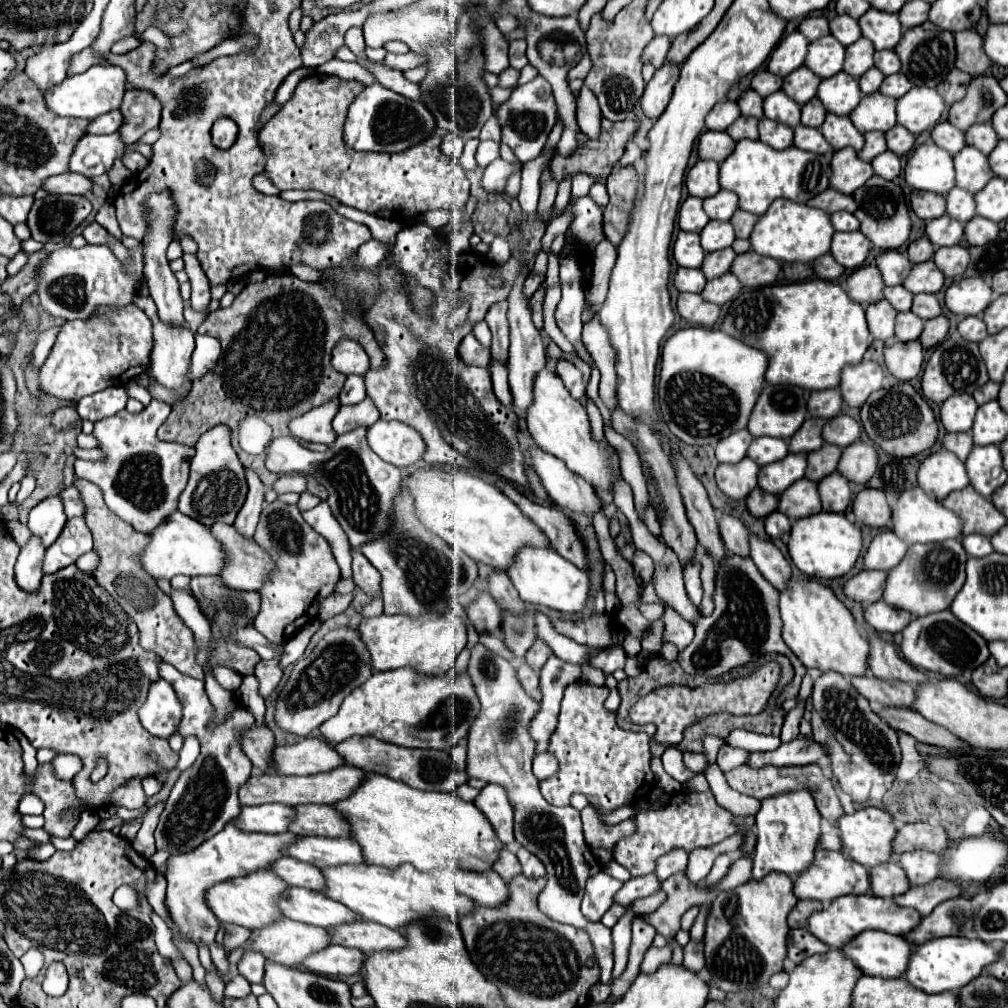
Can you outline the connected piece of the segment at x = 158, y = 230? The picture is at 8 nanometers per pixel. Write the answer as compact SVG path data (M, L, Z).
M167 191L161 193L153 193L147 199L149 205L149 233L143 241L145 245L145 279L149 285L149 293L155 299L155 305L159 309L159 317L167 323L173 325L183 325L183 299L179 293L179 283L173 275L173 271L169 269L169 261L165 259L165 249L173 239L173 221L175 221L175 207L173 207L173 199L169 197Z

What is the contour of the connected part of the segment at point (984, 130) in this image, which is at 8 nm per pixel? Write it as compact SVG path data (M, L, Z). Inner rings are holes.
M977 123L977 125L969 127L965 133L965 143L979 149L985 155L989 155L995 149L997 141L999 141L999 137L997 137L995 129L991 127L991 123Z

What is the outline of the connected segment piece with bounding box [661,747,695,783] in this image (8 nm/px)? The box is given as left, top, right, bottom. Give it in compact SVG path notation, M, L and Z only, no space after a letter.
M667 747L661 759L663 759L665 771L667 771L673 779L677 779L679 783L685 783L685 781L689 781L689 779L695 775L693 771L689 773L689 771L685 769L685 763L683 763L683 751L677 749L677 747Z

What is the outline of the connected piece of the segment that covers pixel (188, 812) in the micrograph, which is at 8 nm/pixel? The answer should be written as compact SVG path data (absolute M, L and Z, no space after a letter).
M161 663L159 673L163 679L167 679L173 685L173 689L177 689L177 695L185 709L183 721L179 725L179 733L183 737L195 735L201 741L201 755L177 779L169 799L165 801L165 809L155 829L157 847L167 849L171 855L177 855L177 853L189 853L197 849L203 841L219 833L227 821L235 819L237 813L241 813L237 791L241 785L245 785L253 769L249 757L245 757L241 749L241 735L255 723L255 719L245 707L239 707L223 725L211 727L211 717L215 709L205 693L203 681L183 675L169 663Z

